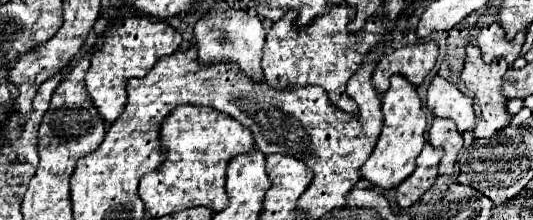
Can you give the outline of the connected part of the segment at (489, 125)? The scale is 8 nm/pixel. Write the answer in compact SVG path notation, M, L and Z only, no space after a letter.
M472 44L466 46L466 62L464 62L464 70L462 70L462 76L460 76L460 78L462 78L462 82L466 84L466 88L474 94L474 98L476 98L478 104L480 104L482 118L480 118L480 122L474 126L474 136L476 136L476 138L490 138L490 136L494 136L494 134L496 134L500 128L504 128L504 126L508 124L508 120L510 120L510 114L508 114L508 110L506 110L506 98L504 98L502 92L500 92L502 78L504 78L506 70L508 70L508 64L506 64L502 58L492 60L490 64L486 64L486 62L482 60L482 56L480 56L480 48L478 48L478 46L472 46Z

